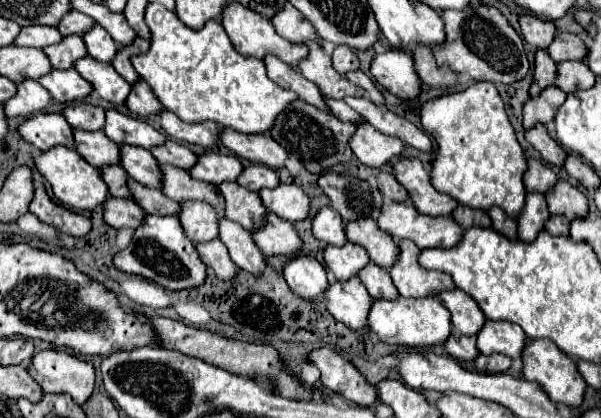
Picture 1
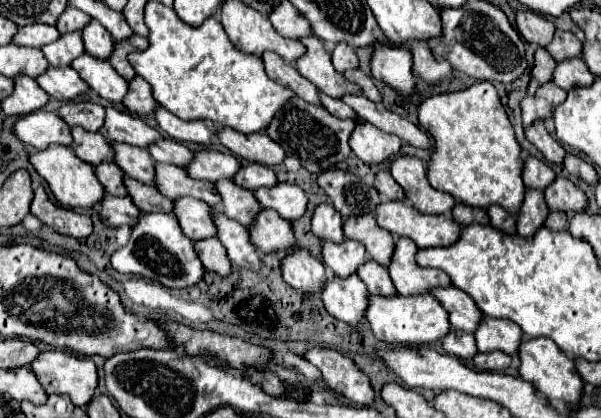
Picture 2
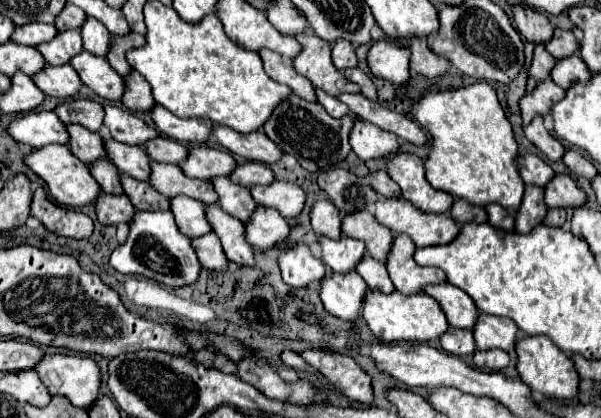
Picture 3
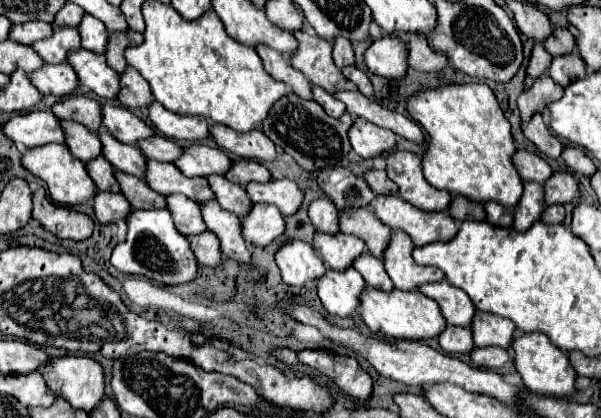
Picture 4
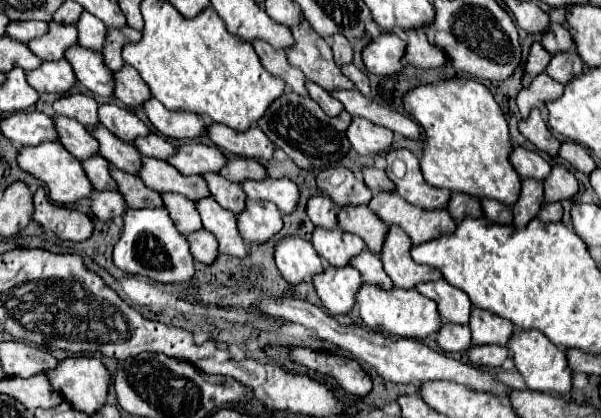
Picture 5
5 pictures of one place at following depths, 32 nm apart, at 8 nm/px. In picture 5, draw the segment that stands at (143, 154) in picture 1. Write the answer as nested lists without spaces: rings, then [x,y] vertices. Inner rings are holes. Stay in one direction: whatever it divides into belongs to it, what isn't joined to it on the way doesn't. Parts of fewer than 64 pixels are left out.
[[[102,124],[96,130],[90,130],[90,134],[100,144],[100,150],[98,150],[100,156],[104,156],[110,164],[114,164],[120,170],[138,174],[140,152],[134,148],[134,144],[128,144],[118,136],[112,136],[112,132],[108,132],[108,128],[104,128]]]

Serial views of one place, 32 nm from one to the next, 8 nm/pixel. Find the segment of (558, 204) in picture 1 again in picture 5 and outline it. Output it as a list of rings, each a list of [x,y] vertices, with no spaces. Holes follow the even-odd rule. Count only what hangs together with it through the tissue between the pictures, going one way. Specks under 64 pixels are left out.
[[[564,164],[552,166],[550,176],[544,178],[542,184],[546,202],[560,202],[564,198],[574,198],[578,192],[578,180]]]

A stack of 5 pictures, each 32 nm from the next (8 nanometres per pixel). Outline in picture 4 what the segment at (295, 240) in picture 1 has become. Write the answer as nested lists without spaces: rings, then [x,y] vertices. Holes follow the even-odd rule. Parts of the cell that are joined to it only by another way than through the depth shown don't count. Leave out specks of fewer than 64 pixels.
[[[252,202],[248,216],[242,216],[240,224],[244,240],[252,246],[266,246],[284,232],[284,218],[272,204]]]

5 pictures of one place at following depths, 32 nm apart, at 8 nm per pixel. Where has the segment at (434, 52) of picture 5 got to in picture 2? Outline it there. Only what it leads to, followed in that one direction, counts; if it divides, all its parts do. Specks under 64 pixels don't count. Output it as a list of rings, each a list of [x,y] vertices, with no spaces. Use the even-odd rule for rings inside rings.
[[[412,44],[412,70],[414,74],[422,76],[426,82],[440,82],[446,78],[452,78],[452,68],[446,60],[436,60],[430,52],[428,44]]]

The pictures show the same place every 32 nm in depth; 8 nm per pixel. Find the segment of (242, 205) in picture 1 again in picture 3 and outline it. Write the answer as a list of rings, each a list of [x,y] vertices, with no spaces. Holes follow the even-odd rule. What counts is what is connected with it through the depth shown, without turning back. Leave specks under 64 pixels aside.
[[[220,176],[218,180],[212,180],[212,186],[218,194],[218,204],[222,206],[222,210],[226,210],[230,216],[236,216],[242,222],[250,218],[250,214],[256,208],[256,202],[248,194],[248,188],[232,184],[224,176]]]

